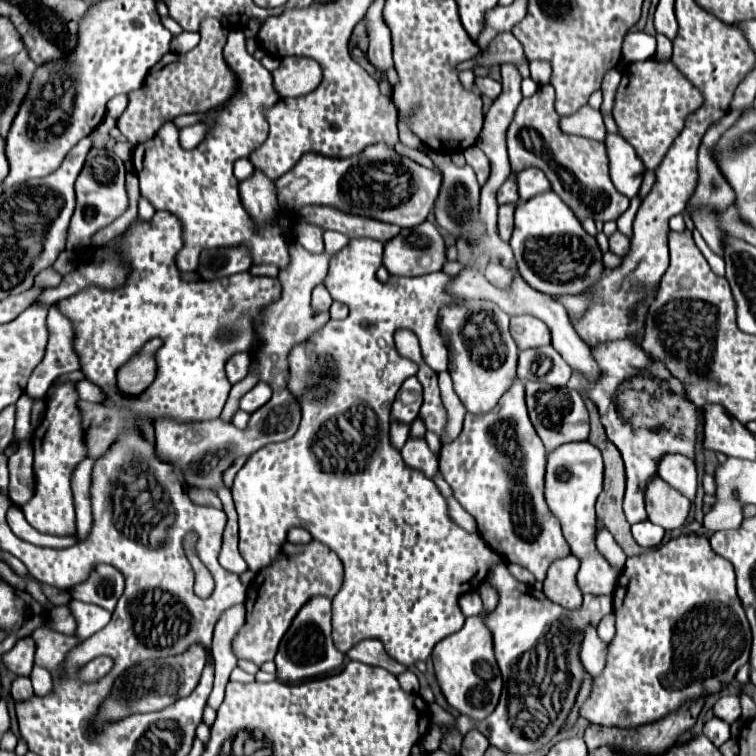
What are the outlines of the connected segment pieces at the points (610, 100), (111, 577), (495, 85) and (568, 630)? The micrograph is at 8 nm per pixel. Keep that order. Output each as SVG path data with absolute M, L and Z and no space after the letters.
M612 69L608 71L608 75L604 77L604 83L602 83L602 95L603 103L600 111L604 115L611 115L614 105L614 96L616 89L618 89L618 83L620 83L620 71L618 69Z
M102 563L90 571L86 581L74 585L70 589L70 595L72 599L94 603L98 607L114 611L122 591L124 591L124 577L120 575L120 571L114 569L112 565Z
M476 77L474 87L476 87L482 95L486 95L486 97L490 97L490 99L496 99L496 97L500 95L500 91L502 91L502 85L500 85L498 81L490 79L490 77Z
M492 567L488 579L500 591L498 607L484 617L486 627L492 633L494 655L502 671L502 695L498 707L482 721L470 717L458 717L456 727L462 735L470 729L478 729L490 745L500 751L532 753L546 745L564 725L568 711L580 691L580 643L584 627L588 623L600 623L600 619L612 613L612 597L584 595L584 603L578 611L564 611L550 601L538 601L530 595L530 587L516 581L508 567Z

